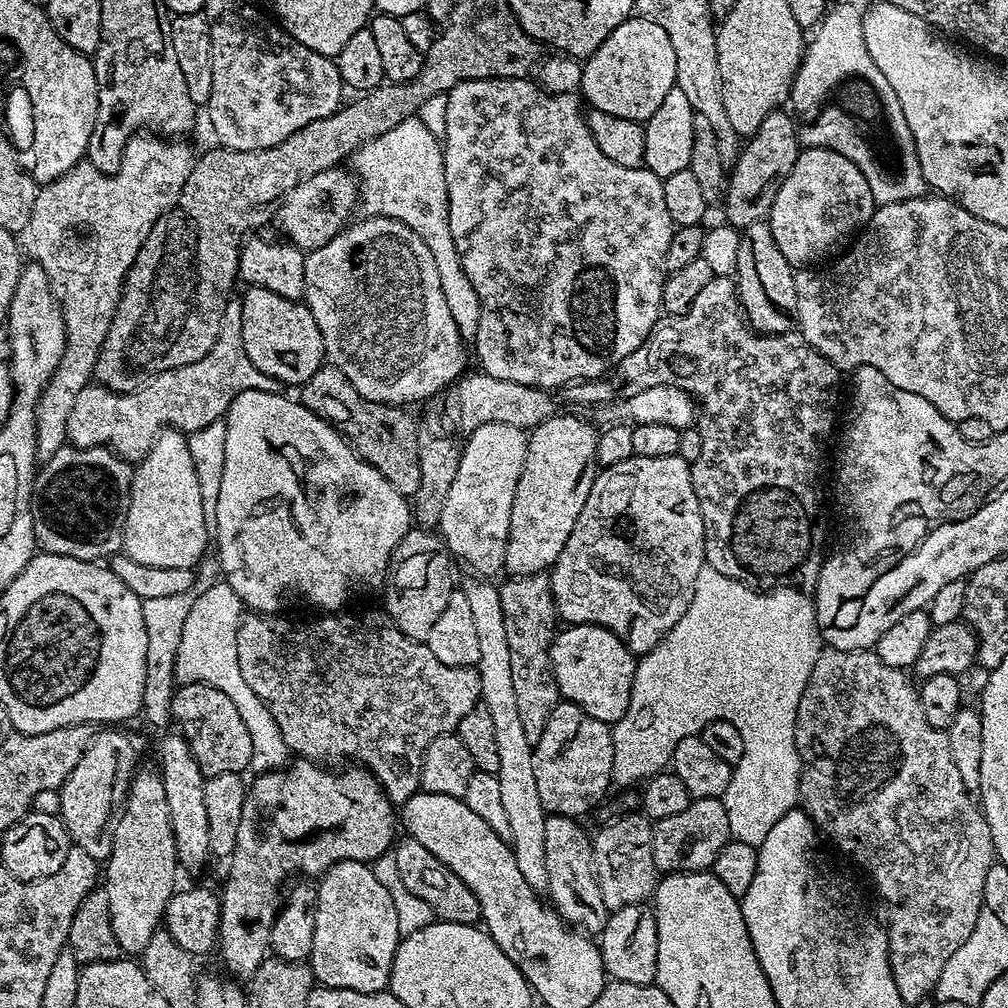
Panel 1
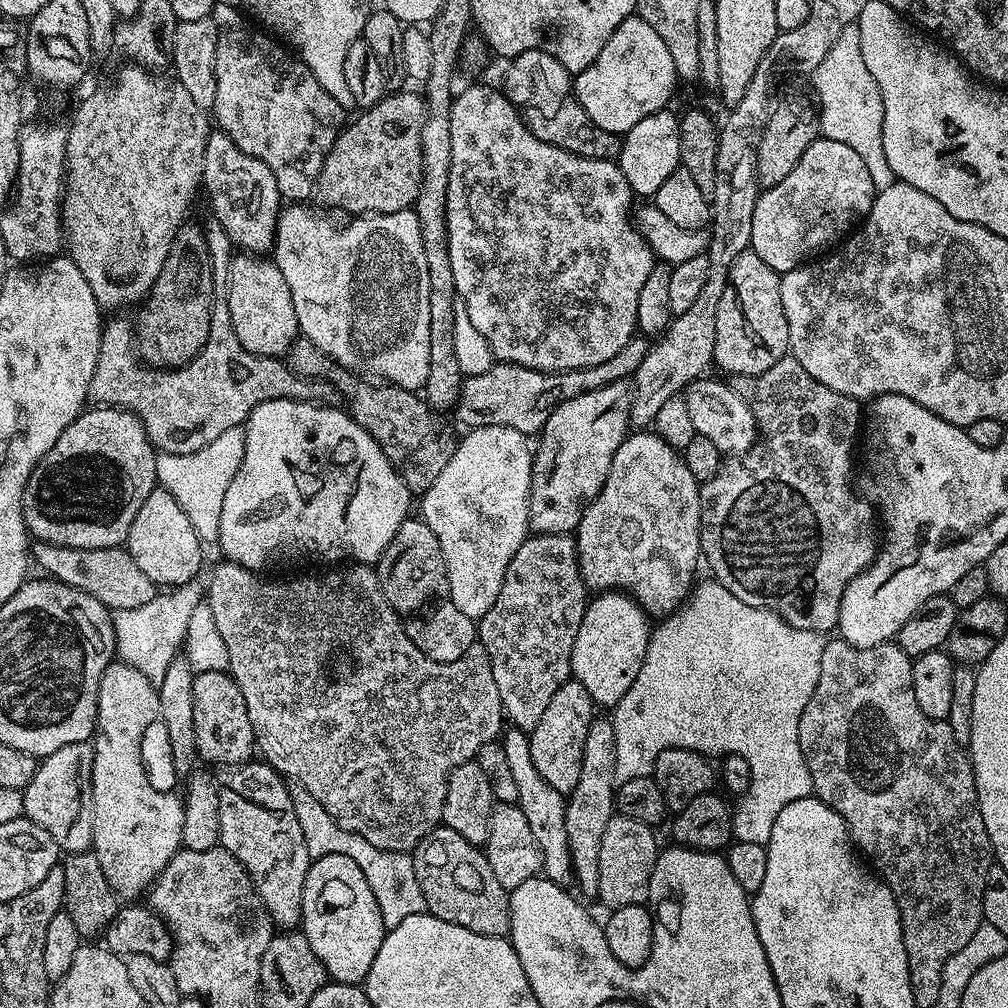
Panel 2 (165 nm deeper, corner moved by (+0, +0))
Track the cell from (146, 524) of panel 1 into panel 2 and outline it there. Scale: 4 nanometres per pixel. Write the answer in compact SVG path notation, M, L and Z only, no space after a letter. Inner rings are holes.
M158 486L142 510L134 518L128 531L126 550L138 562L138 567L158 586L175 586L197 579L200 568L200 547L202 541L194 526L174 497L164 487Z

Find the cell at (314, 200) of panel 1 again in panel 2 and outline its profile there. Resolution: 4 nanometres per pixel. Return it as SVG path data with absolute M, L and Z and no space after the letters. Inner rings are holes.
M401 90L385 94L373 108L363 109L356 121L341 131L324 159L324 168L316 180L316 192L324 204L341 208L348 214L379 214L411 209L422 182L422 122L424 98L419 91Z

